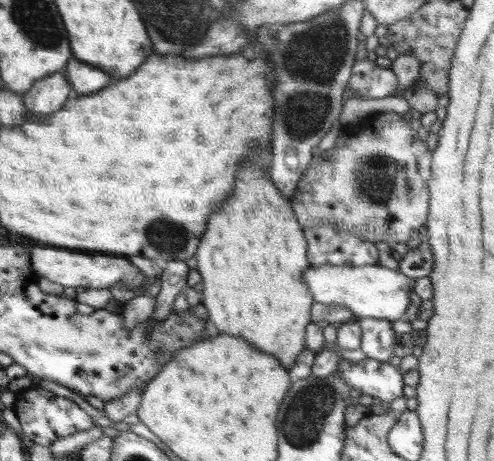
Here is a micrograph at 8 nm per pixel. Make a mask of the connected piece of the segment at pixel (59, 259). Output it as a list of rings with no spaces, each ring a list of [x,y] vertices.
[[[34,247],[32,249],[33,269],[54,283],[60,283],[66,287],[110,289],[110,286],[118,283],[127,283],[130,290],[136,290],[146,280],[146,275],[135,267],[131,261],[123,255],[104,254],[96,255],[97,252],[74,253],[58,247]]]

